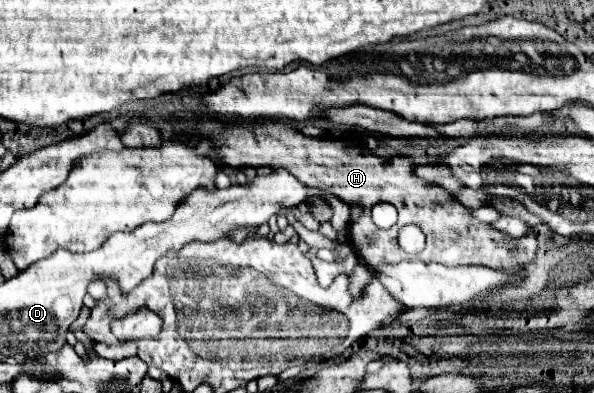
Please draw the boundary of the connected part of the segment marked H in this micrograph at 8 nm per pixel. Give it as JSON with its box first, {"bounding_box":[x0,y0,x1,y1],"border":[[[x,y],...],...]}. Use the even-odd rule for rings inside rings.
{"bounding_box":[208,122,536,268],"border":[[[264,122],[264,124],[236,124],[236,128],[224,128],[220,132],[220,124],[208,124],[208,136],[212,136],[212,144],[220,148],[220,160],[234,168],[272,168],[272,170],[288,170],[294,178],[298,178],[304,186],[316,188],[324,194],[332,194],[346,202],[350,208],[360,208],[360,216],[350,222],[348,226],[348,242],[354,250],[354,254],[368,266],[376,268],[382,264],[398,264],[400,260],[408,258],[402,248],[398,246],[398,230],[406,224],[416,224],[426,234],[426,250],[418,256],[422,262],[440,262],[444,266],[460,266],[460,264],[484,264],[490,268],[512,268],[518,264],[530,264],[536,258],[536,234],[526,234],[522,238],[514,238],[506,232],[496,230],[492,224],[480,222],[472,216],[472,208],[460,204],[446,188],[438,184],[428,184],[422,178],[416,176],[414,164],[410,156],[398,156],[384,162],[384,158],[376,156],[371,150],[358,146],[348,139],[342,138],[311,138],[305,136],[292,124],[276,124],[276,122]],[[376,202],[390,202],[398,208],[398,222],[390,230],[380,230],[374,226],[370,218],[370,206]]]}

